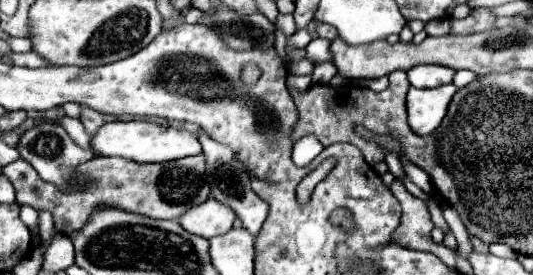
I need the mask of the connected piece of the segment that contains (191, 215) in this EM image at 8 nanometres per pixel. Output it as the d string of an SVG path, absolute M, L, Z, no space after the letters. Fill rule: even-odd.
M210 197L204 201L204 205L196 205L196 209L184 213L184 217L180 217L180 225L194 235L210 239L228 233L234 225L234 219L236 213L228 205Z

